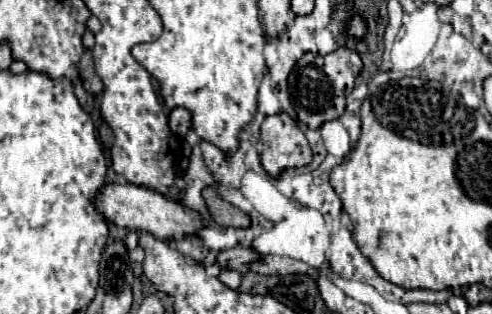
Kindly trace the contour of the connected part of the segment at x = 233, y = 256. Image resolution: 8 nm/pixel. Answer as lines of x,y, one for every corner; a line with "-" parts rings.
237,245
237,247
231,247
227,251
221,251
217,255
217,265
221,269
239,269
239,265
249,265
255,259
259,259
259,255
253,249

